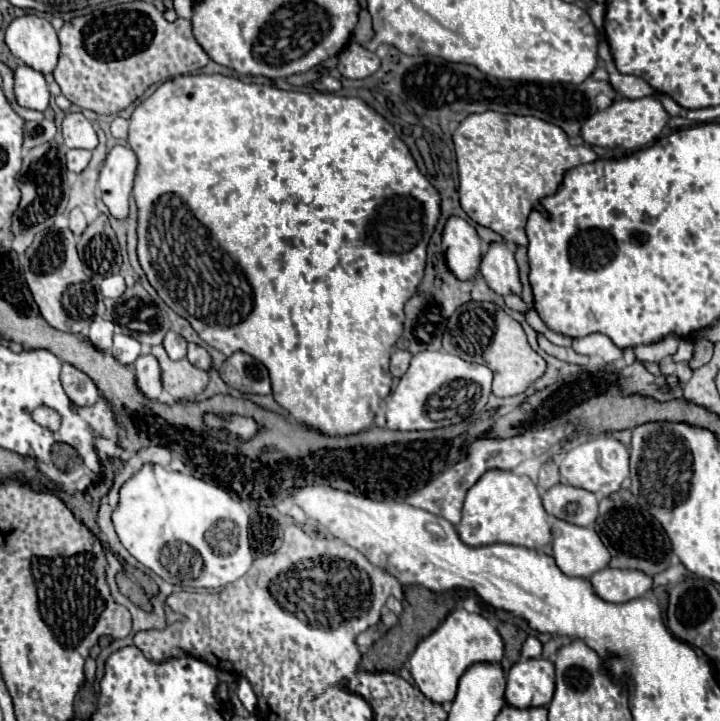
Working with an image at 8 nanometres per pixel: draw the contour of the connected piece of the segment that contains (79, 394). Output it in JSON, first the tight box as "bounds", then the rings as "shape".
{"bounds":[62,362,100,406],"shape":[[[66,362],[62,364],[62,386],[70,400],[78,406],[90,406],[100,398],[100,390],[92,382],[92,378],[88,378],[82,370]]]}

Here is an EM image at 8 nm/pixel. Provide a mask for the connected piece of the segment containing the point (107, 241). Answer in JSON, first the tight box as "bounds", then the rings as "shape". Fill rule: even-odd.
{"bounds":[78,214,122,282],"shape":[[[100,214],[92,224],[88,224],[78,240],[78,254],[90,278],[102,282],[108,276],[118,274],[122,254],[116,234],[108,224],[108,216]]]}

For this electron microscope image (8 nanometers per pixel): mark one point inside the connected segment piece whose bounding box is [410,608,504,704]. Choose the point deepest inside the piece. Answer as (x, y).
(436, 665)

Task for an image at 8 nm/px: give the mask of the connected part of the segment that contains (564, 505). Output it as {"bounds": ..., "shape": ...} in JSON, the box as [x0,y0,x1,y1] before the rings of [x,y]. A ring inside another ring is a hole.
{"bounds":[542,484,598,526],"shape":[[[556,484],[542,496],[548,514],[572,522],[576,526],[592,526],[598,518],[598,498],[596,494],[574,488],[568,484]]]}

